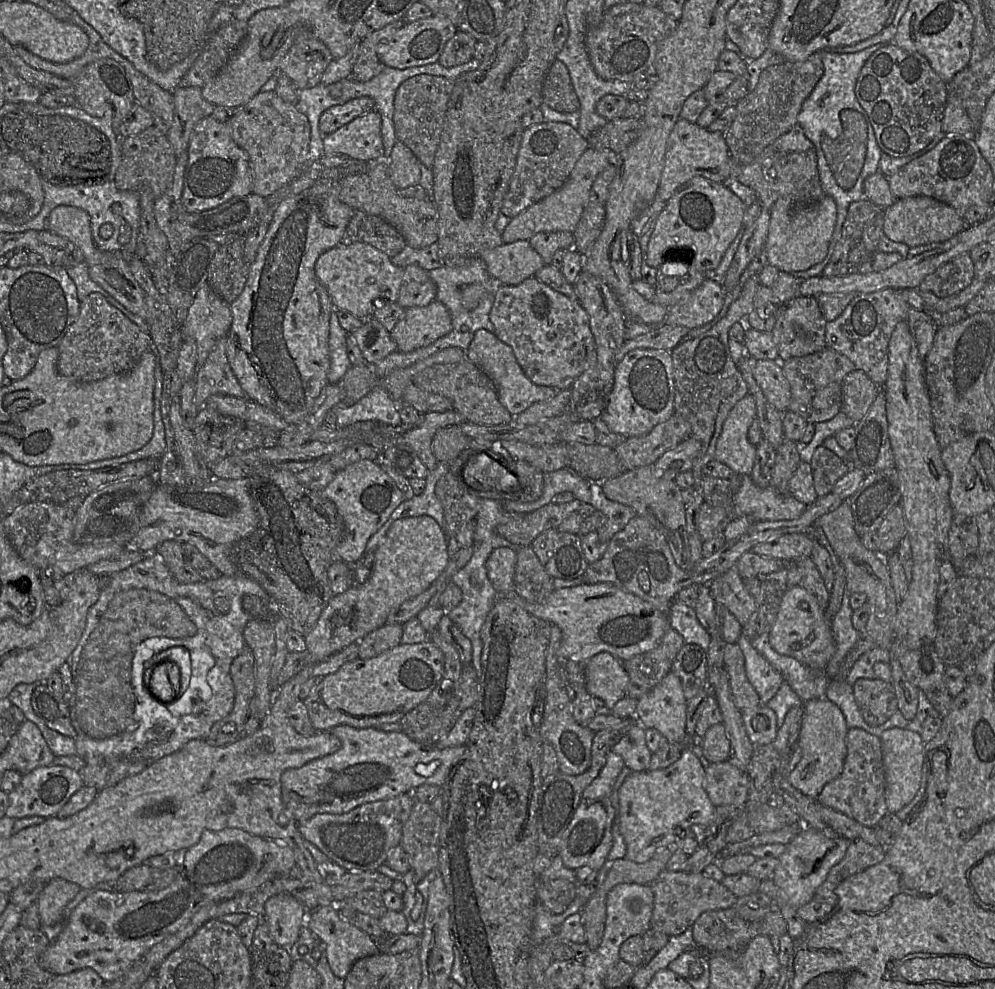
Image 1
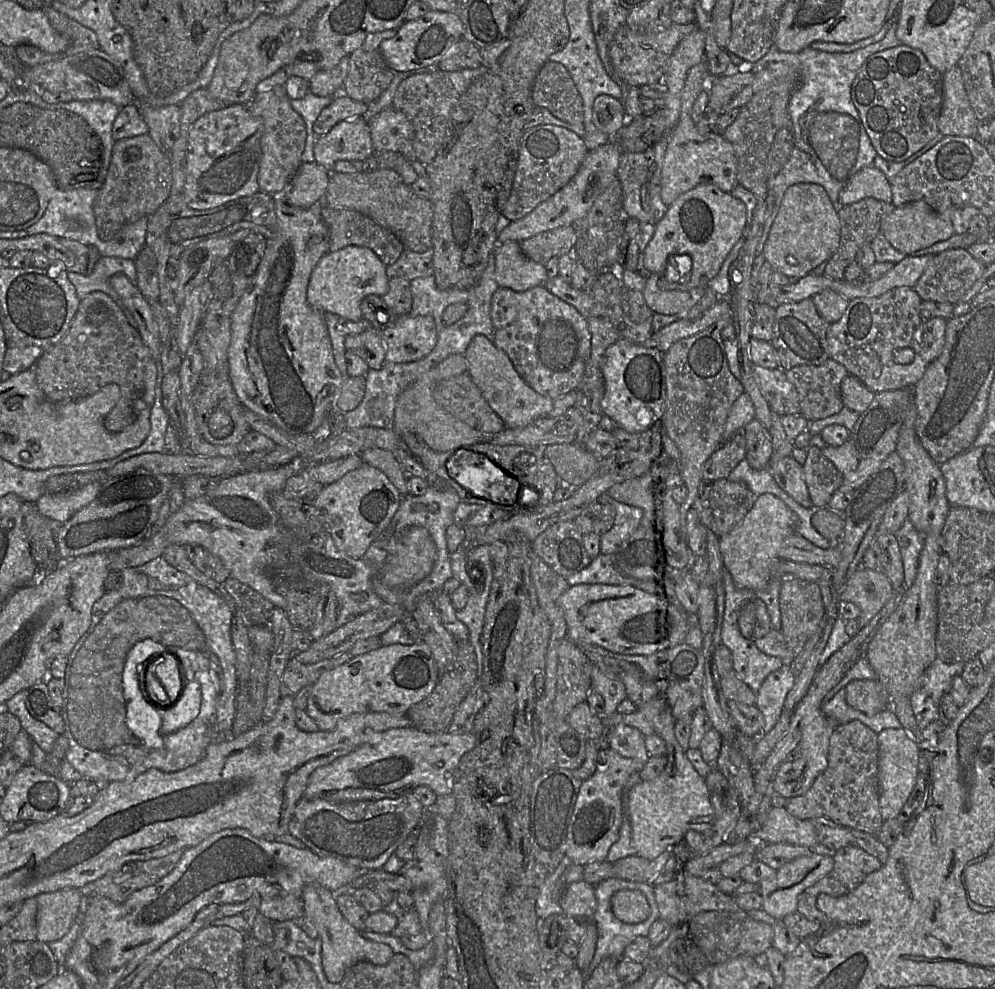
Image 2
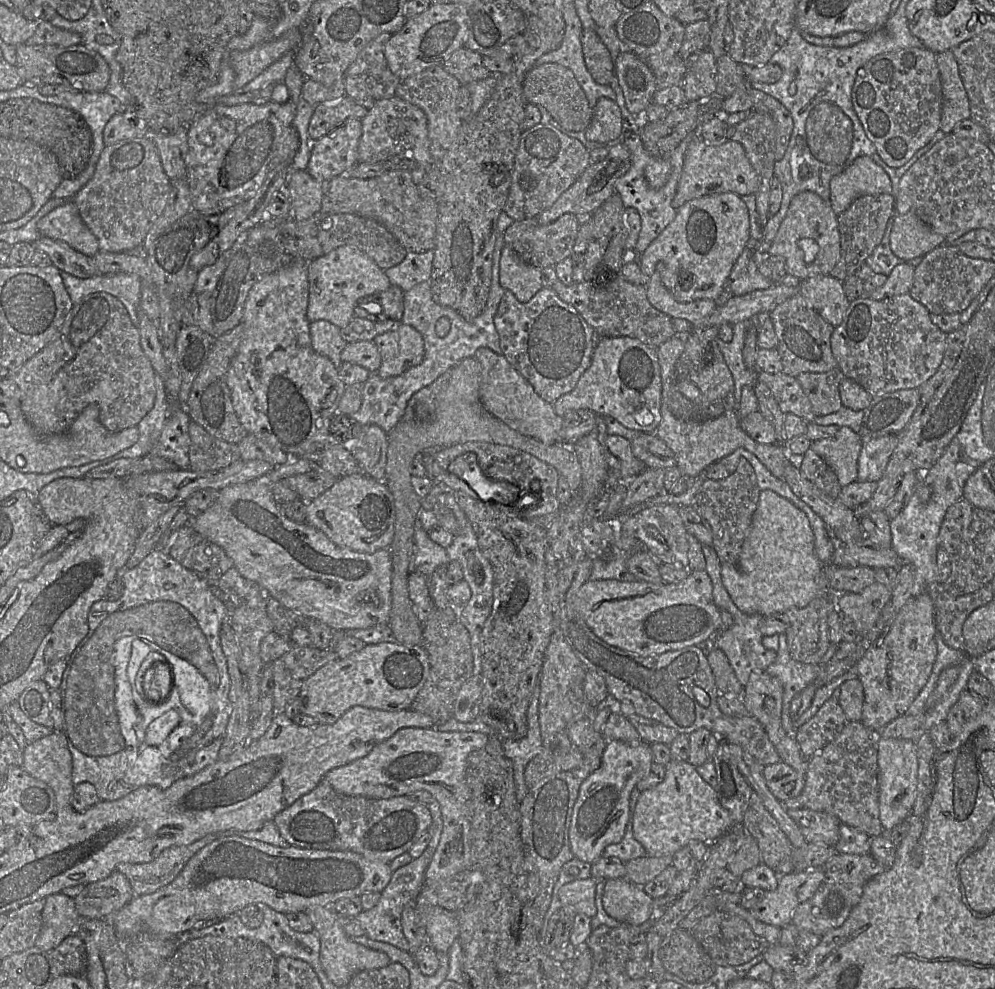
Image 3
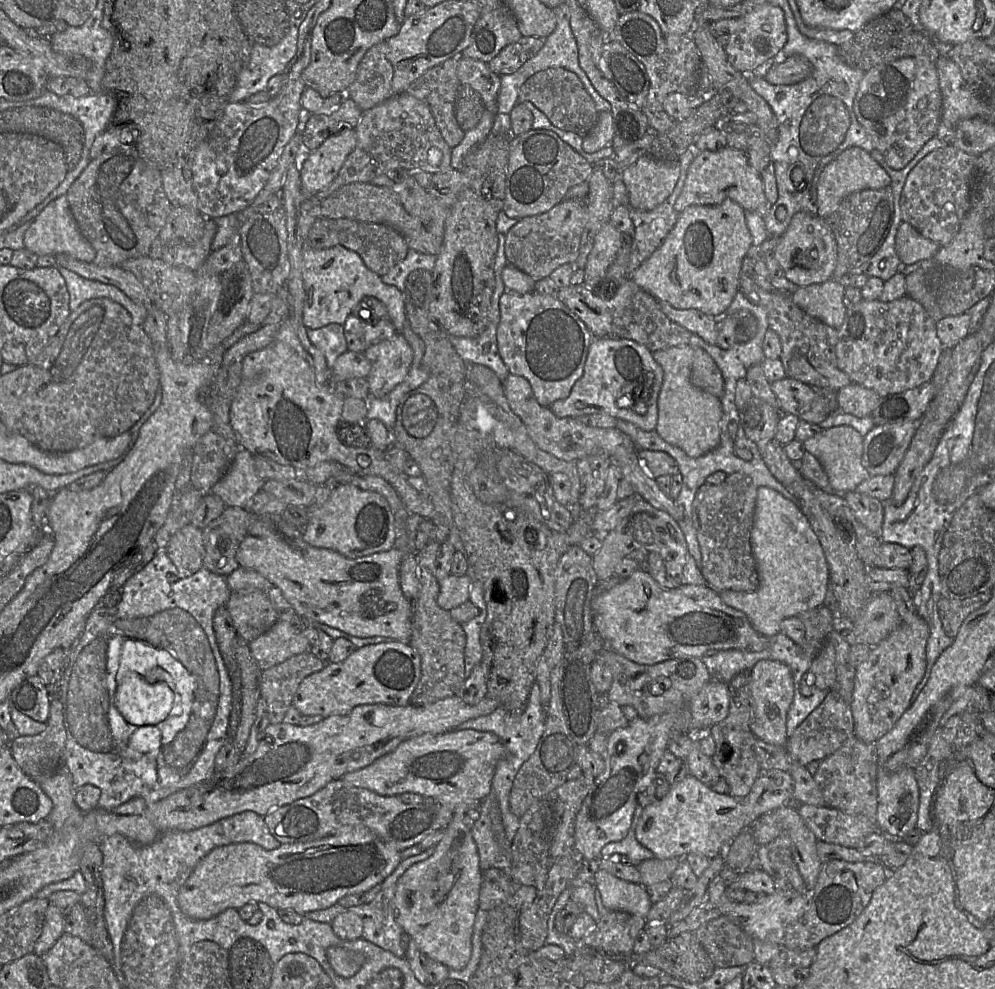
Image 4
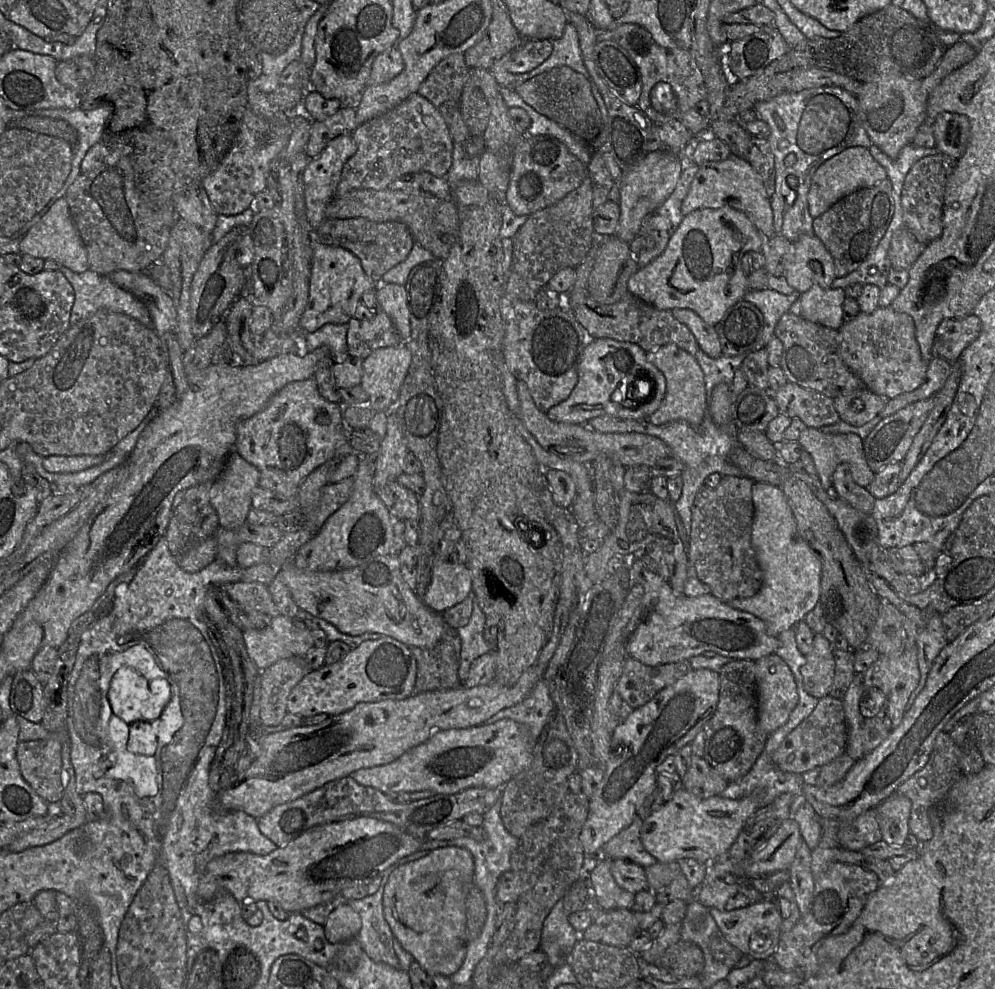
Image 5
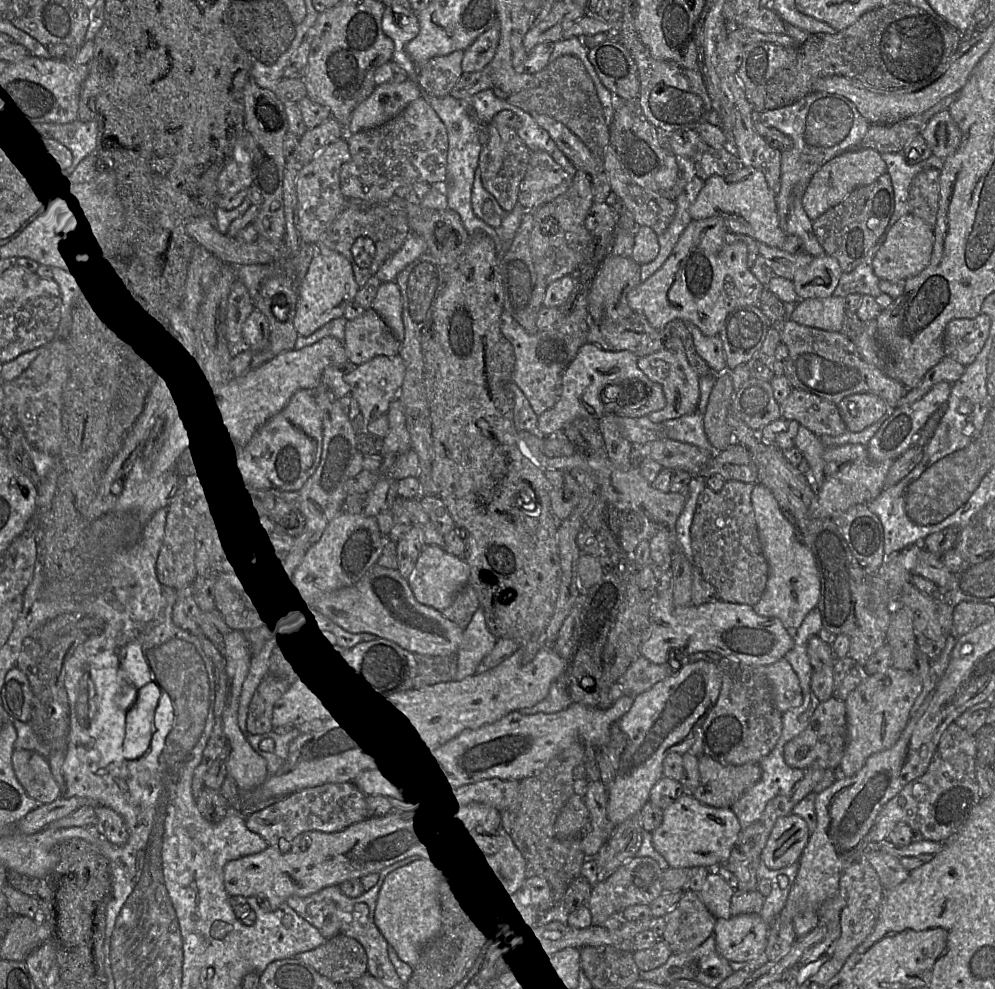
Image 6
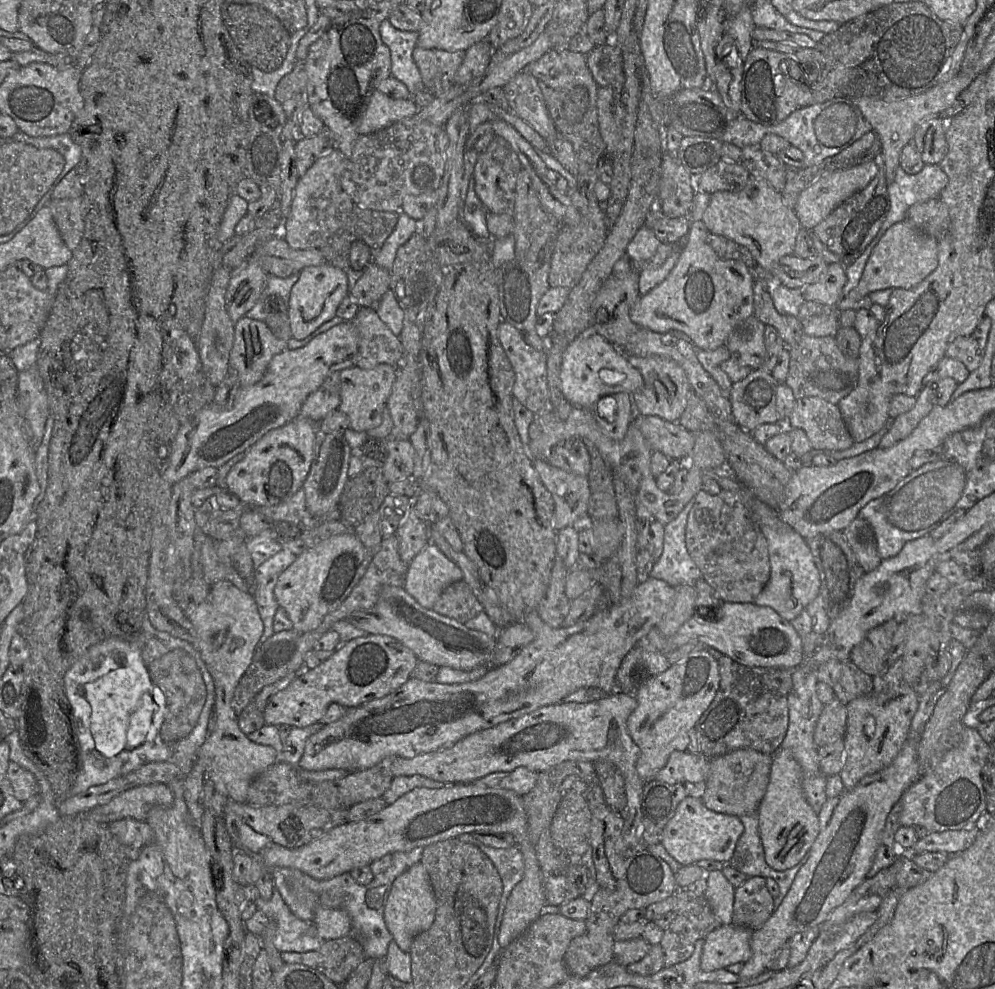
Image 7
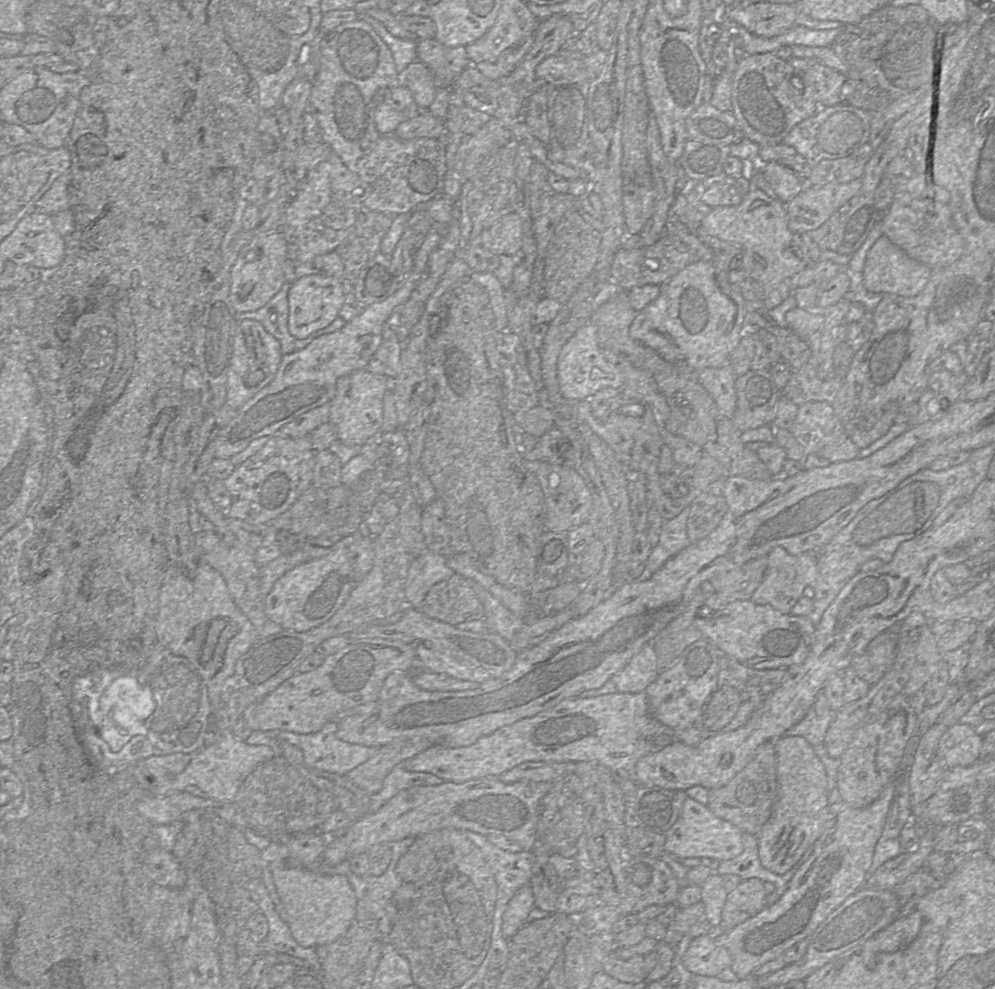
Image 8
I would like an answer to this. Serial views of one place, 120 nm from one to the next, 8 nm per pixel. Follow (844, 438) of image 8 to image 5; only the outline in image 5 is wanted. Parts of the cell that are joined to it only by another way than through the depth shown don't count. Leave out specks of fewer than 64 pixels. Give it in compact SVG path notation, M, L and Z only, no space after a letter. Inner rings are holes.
M787 382L773 393L780 414L800 419L807 428L820 429L840 420L834 399L820 392Z

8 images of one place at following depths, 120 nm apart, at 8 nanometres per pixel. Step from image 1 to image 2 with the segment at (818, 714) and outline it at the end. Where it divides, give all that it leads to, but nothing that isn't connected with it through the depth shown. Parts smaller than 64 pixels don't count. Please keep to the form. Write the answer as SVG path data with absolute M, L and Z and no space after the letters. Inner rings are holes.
M822 712L804 727L798 744L801 755L799 759L786 760L779 766L773 780L774 793L790 799L805 794L811 788L816 777L827 767L829 741L833 729L834 726Z

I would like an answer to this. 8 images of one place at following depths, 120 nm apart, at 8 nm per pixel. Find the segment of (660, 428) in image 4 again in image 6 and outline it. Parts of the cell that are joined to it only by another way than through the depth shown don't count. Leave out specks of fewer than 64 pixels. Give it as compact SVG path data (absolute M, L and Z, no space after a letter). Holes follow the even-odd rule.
M668 339L665 342L665 348L655 353L638 357L637 366L650 381L659 383L663 387L666 397L665 407L648 415L652 422L663 423L696 411L700 399L700 376L689 364L681 339Z

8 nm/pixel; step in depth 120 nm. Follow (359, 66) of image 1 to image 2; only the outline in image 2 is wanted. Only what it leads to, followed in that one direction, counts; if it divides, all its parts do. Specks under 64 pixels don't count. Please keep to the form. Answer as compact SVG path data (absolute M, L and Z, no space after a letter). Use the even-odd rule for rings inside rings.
M397 29L367 35L364 43L349 55L349 72L343 86L343 93L352 100L371 104L388 88L394 78L393 72L385 62L381 52L380 44L384 40L393 38Z

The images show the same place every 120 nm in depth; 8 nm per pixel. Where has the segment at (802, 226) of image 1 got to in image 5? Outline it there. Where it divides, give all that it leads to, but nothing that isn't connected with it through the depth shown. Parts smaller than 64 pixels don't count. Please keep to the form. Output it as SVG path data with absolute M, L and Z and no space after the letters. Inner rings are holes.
M805 234L791 245L791 251L786 255L783 276L799 293L813 286L829 289L837 278L833 257L824 244L815 235Z

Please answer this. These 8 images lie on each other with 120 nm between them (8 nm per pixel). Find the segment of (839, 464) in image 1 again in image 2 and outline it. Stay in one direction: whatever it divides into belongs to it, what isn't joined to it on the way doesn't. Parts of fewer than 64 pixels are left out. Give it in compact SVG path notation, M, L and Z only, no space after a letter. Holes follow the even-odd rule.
M816 446L807 448L803 472L813 506L826 507L832 495L841 487L844 476Z

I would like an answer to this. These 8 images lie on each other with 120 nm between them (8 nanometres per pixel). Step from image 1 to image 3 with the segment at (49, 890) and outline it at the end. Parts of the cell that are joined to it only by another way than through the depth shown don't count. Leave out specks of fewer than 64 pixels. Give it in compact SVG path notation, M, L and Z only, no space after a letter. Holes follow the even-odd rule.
M61 892L47 896L42 911L42 928L35 942L36 947L50 952L66 937L75 933L82 919L74 898Z

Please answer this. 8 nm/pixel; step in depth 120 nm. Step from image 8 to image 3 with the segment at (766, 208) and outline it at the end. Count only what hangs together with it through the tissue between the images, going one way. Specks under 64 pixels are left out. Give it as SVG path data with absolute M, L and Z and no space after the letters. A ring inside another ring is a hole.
M699 137L694 138L685 153L683 170L672 207L678 211L687 202L703 196L725 192L732 192L738 196L754 195L757 190L757 173L740 143L727 140L722 144L710 144Z

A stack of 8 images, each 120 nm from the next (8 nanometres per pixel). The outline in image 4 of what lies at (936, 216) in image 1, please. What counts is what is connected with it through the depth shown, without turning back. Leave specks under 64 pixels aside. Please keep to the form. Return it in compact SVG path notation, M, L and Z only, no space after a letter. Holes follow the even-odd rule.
M902 221L898 227L895 248L901 262L906 265L932 259L941 246L922 236L909 223Z

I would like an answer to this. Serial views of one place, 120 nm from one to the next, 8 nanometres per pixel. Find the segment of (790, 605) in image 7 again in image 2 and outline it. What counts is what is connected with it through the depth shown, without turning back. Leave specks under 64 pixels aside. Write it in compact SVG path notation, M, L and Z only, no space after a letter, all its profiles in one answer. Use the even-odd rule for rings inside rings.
M769 493L762 494L740 524L719 537L724 568L732 575L736 588L758 591L764 589L773 579L778 579L774 575L774 564L782 560L779 557L779 550L784 540L795 532L795 521L795 514L782 500Z

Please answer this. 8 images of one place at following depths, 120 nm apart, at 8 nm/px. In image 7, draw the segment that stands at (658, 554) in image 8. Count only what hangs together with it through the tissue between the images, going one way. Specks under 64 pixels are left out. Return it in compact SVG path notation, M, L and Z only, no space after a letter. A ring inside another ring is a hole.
M695 498L690 500L680 514L665 526L664 549L662 555L655 561L650 572L651 577L659 578L673 587L693 585L702 573L690 556L686 545L686 526L688 516L694 506Z

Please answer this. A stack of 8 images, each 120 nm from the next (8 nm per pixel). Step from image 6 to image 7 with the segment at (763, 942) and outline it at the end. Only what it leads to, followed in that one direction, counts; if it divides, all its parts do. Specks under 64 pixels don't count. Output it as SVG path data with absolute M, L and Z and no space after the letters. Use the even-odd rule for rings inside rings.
M722 924L704 939L701 969L709 972L738 962L746 963L752 956L752 930Z

